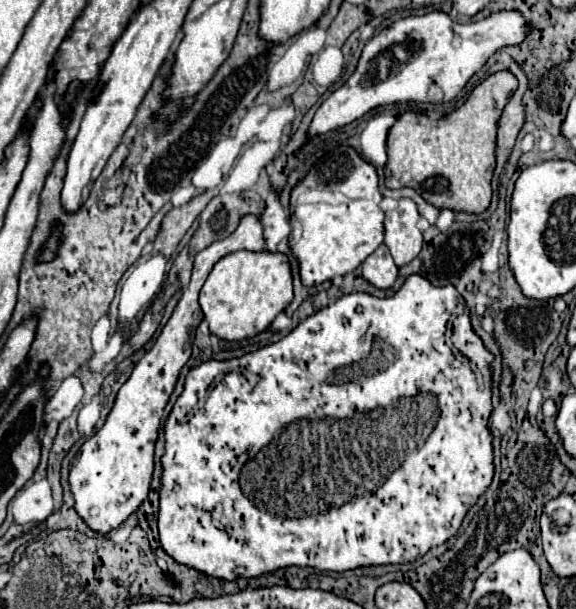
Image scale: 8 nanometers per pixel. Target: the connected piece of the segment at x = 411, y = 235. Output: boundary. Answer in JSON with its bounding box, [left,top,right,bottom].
[383,198,423,268]

